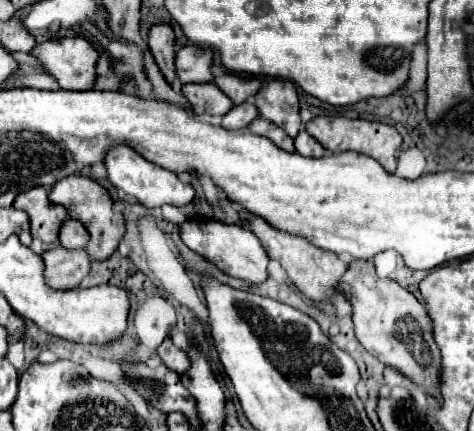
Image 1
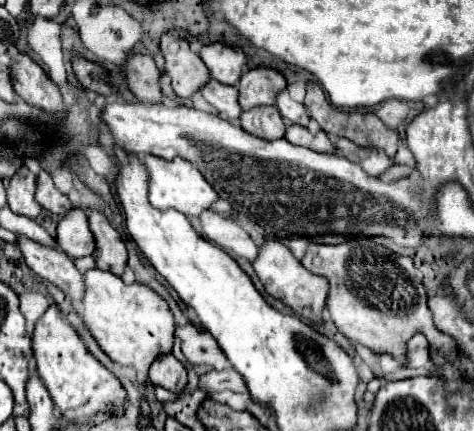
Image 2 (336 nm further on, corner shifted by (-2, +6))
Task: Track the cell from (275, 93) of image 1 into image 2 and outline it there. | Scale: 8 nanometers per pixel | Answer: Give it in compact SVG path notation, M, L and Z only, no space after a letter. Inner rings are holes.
M287 89L283 93L279 93L279 97L277 97L277 109L279 109L279 113L281 113L281 117L285 121L291 121L291 123L297 123L297 125L303 125L303 127L309 125L309 119L311 117L309 117L305 105L293 101L289 97L289 91Z

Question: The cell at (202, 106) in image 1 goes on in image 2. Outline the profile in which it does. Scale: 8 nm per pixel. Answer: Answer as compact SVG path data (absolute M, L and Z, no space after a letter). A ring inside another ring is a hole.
M209 81L203 89L201 89L201 95L205 97L205 101L209 101L215 109L219 109L219 113L227 115L227 119L231 123L237 123L239 121L239 115L241 115L241 107L239 107L239 91L237 87L229 87L229 85L223 85L219 81Z

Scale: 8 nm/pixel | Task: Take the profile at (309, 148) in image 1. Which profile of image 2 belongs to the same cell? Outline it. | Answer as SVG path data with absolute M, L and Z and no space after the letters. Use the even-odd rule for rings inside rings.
M341 139L341 141L337 143L337 147L339 147L339 151L343 151L343 153L345 153L345 151L351 151L351 161L363 165L363 169L365 169L369 175L381 175L381 173L385 173L389 167L395 165L395 161L393 161L391 157L387 157L385 151L379 149L379 147L359 147L359 145L349 143L349 141L345 141L345 139Z

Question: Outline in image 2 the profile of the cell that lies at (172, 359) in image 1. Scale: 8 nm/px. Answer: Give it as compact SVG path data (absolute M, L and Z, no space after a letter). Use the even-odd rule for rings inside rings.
M165 355L151 365L149 381L153 385L161 385L173 393L181 393L187 385L187 369L173 355Z

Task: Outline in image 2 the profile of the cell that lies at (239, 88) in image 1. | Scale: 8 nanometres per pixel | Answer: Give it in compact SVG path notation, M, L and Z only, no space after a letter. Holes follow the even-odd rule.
M257 67L241 75L239 105L249 111L259 105L275 105L277 95L287 87L285 77L269 67Z

